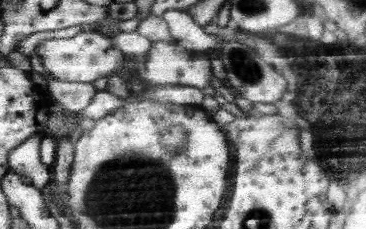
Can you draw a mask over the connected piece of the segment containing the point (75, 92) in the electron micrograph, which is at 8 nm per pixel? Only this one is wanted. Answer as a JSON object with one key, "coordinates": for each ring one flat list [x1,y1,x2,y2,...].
{"coordinates":[[37,50,31,54,30,65,32,70,40,73,49,83,48,91,57,98,65,109,73,113,84,113,91,105,95,96,100,92,93,82,74,82,55,78,45,67]]}

